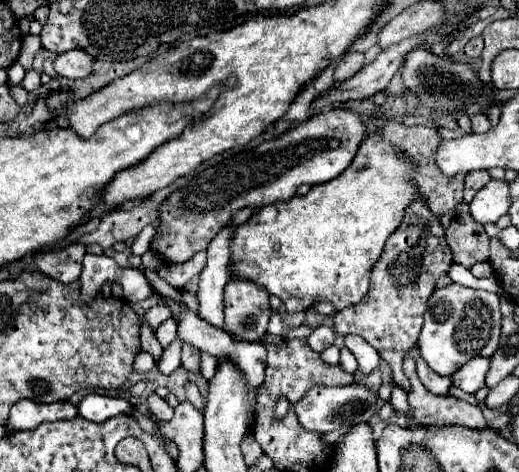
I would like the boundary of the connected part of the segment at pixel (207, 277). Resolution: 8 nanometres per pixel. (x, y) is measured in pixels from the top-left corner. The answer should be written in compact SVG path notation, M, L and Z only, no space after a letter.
M242 209L236 213L236 221L232 221L230 227L220 231L212 243L208 245L208 263L204 271L200 273L200 285L198 285L198 317L210 323L216 329L222 329L224 323L224 305L222 295L224 287L228 283L228 247L234 227L244 223L252 215L252 209Z

